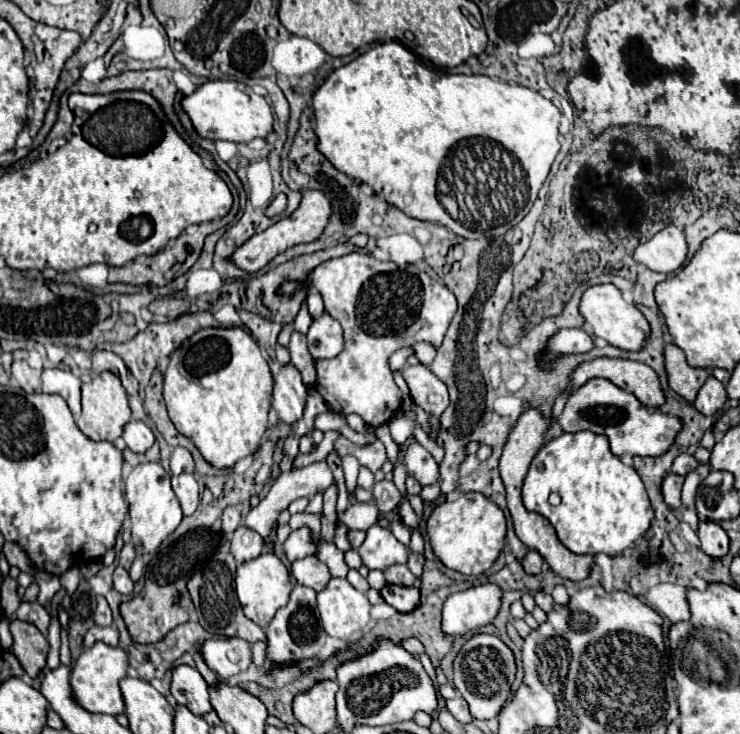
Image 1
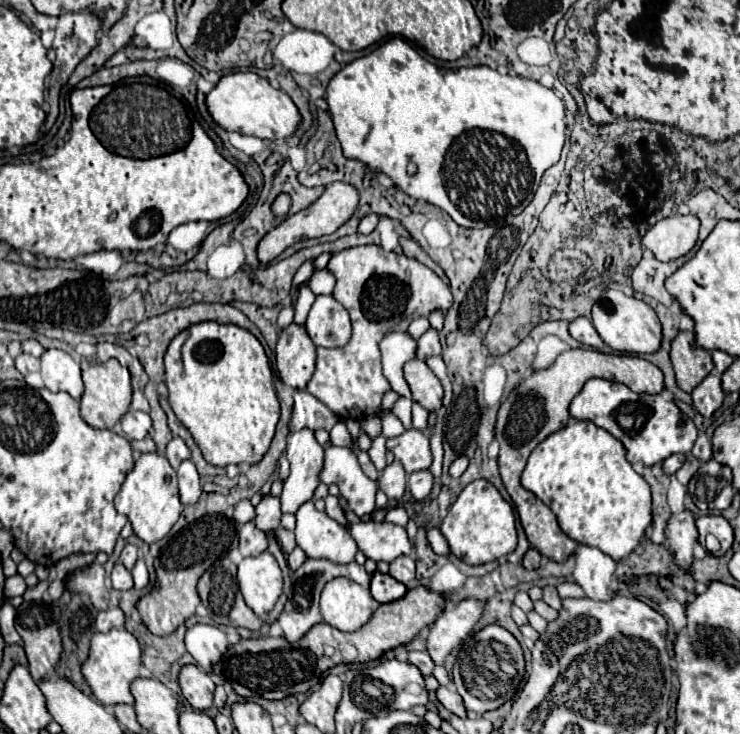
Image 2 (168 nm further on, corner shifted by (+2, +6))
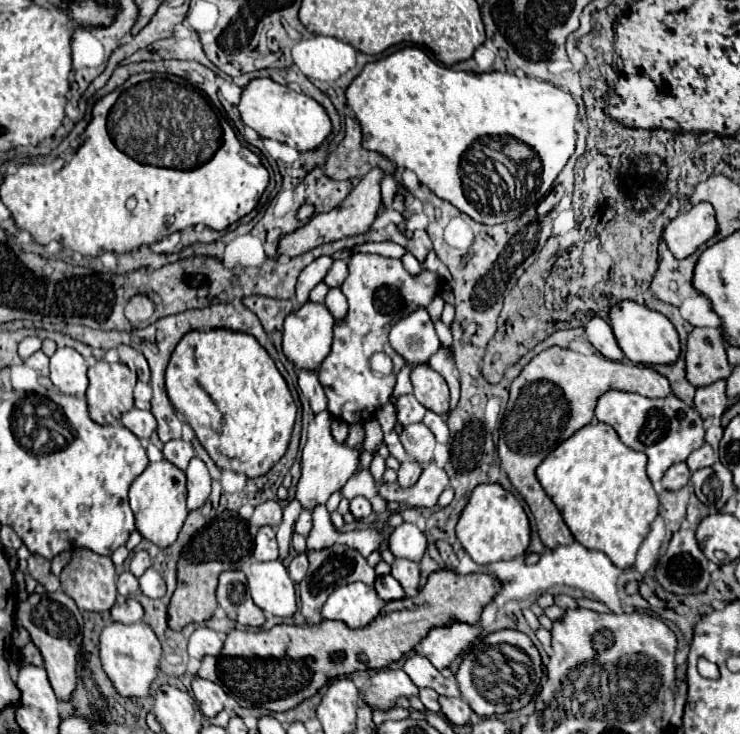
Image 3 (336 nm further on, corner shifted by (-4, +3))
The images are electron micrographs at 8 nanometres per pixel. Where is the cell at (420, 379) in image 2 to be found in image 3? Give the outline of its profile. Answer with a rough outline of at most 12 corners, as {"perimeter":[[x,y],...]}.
{"perimeter":[[429,365],[411,371],[413,395],[437,415],[449,411],[449,387]]}

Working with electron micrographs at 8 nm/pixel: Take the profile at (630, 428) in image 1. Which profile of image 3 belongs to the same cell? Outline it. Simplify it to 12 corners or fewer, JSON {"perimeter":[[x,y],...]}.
{"perimeter":[[613,389],[595,419],[647,455],[659,481],[705,443],[699,413],[675,395]]}

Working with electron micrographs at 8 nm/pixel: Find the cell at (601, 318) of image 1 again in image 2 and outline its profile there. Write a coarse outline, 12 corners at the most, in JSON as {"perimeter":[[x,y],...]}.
{"perimeter":[[621,290],[593,306],[593,324],[617,352],[651,354],[661,322]]}

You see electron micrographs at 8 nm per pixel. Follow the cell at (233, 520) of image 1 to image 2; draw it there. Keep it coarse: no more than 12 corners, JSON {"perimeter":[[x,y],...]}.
{"perimeter":[[241,500],[235,506],[235,522],[253,520],[253,504]]}

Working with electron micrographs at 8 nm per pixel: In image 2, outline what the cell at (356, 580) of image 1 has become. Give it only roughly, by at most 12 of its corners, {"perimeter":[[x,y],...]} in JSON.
{"perimeter":[[305,560],[277,618],[297,642],[319,624],[319,594],[337,576],[369,588],[365,566]]}

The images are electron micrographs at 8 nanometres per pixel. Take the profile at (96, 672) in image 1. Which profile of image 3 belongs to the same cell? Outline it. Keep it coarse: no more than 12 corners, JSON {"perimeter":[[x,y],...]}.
{"perimeter":[[143,621],[101,633],[101,665],[121,697],[147,697],[161,643]]}

